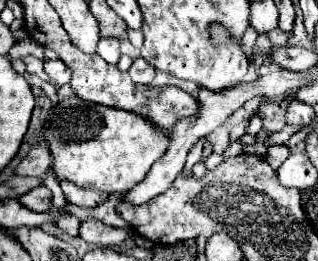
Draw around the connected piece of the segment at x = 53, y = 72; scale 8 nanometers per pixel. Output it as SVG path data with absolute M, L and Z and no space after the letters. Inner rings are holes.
M44 60L44 70L50 76L52 84L68 84L70 82L70 68L62 60Z

